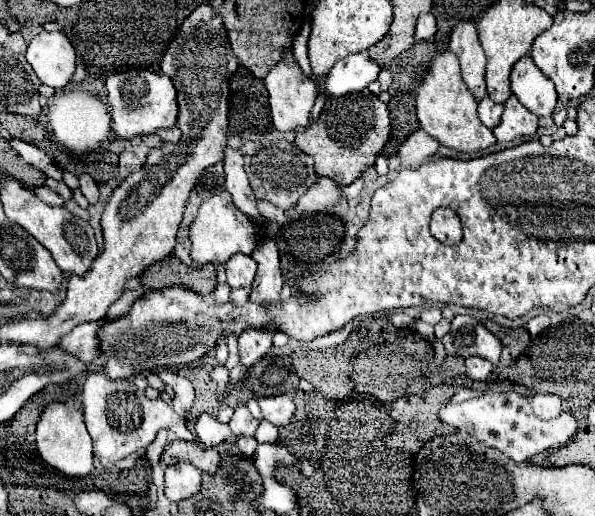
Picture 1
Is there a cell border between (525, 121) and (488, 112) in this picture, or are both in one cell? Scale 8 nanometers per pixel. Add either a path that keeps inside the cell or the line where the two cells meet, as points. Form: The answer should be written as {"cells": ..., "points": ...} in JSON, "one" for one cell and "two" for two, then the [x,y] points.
{"cells":"two","points":[[493,131],[493,128],[495,128],[495,126],[497,126],[497,124],[499,124],[499,122],[501,121],[504,105]]}

